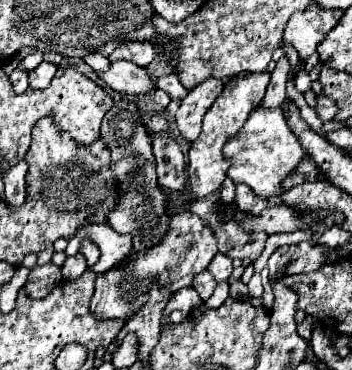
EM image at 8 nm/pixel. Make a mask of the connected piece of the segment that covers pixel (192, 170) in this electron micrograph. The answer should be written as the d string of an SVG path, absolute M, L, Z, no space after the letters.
M249 73L249 75L241 75L241 77L233 77L223 93L215 99L215 103L211 105L211 109L205 113L203 117L203 129L201 135L197 137L197 141L193 141L191 149L189 149L189 165L187 165L187 187L189 187L189 197L193 201L199 201L207 195L211 195L213 191L217 191L223 181L225 181L225 173L227 173L227 165L229 161L223 157L221 149L223 145L235 137L239 133L239 129L245 125L249 113L261 103L261 97L265 95L265 89L269 85L269 73Z

